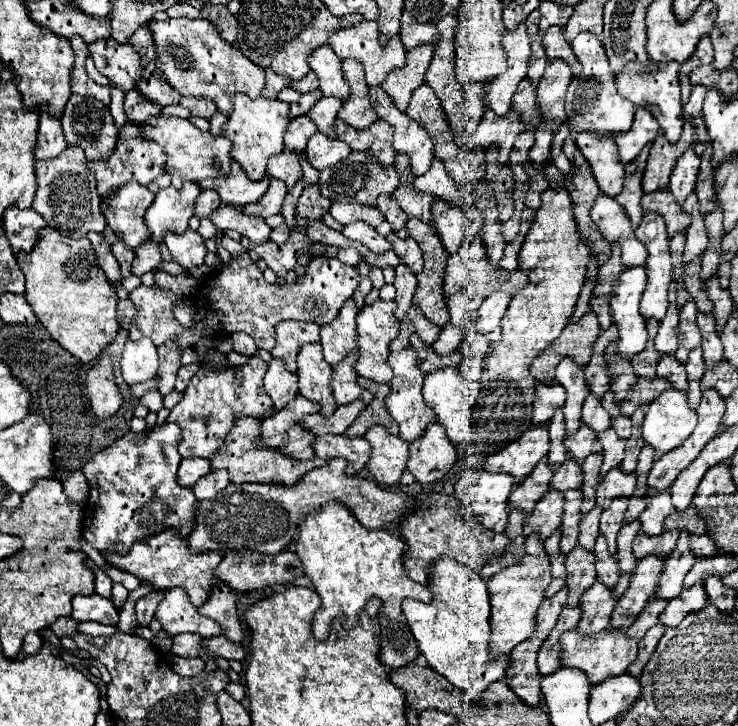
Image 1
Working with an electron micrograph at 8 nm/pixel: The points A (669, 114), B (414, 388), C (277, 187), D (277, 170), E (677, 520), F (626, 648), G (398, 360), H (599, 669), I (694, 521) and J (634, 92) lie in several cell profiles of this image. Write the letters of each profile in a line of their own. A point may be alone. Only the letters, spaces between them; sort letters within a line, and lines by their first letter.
A J
B G
C
D
E I
F H

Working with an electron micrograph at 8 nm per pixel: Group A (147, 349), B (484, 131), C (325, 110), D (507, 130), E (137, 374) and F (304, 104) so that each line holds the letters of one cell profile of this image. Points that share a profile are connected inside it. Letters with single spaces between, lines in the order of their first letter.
A E
B D
C
F

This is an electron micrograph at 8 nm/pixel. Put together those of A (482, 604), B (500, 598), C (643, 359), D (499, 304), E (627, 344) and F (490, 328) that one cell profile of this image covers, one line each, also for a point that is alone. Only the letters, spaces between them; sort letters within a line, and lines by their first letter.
A
B
C
D F
E

